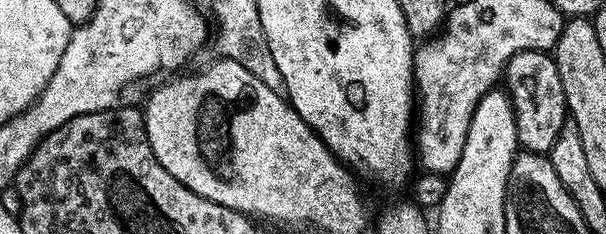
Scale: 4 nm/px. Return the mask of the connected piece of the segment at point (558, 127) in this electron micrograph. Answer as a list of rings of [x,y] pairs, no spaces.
[[[519,52],[508,60],[502,80],[508,83],[506,88],[512,97],[517,145],[526,152],[551,153],[558,134],[562,134],[562,126],[570,119],[555,59],[547,52]]]

